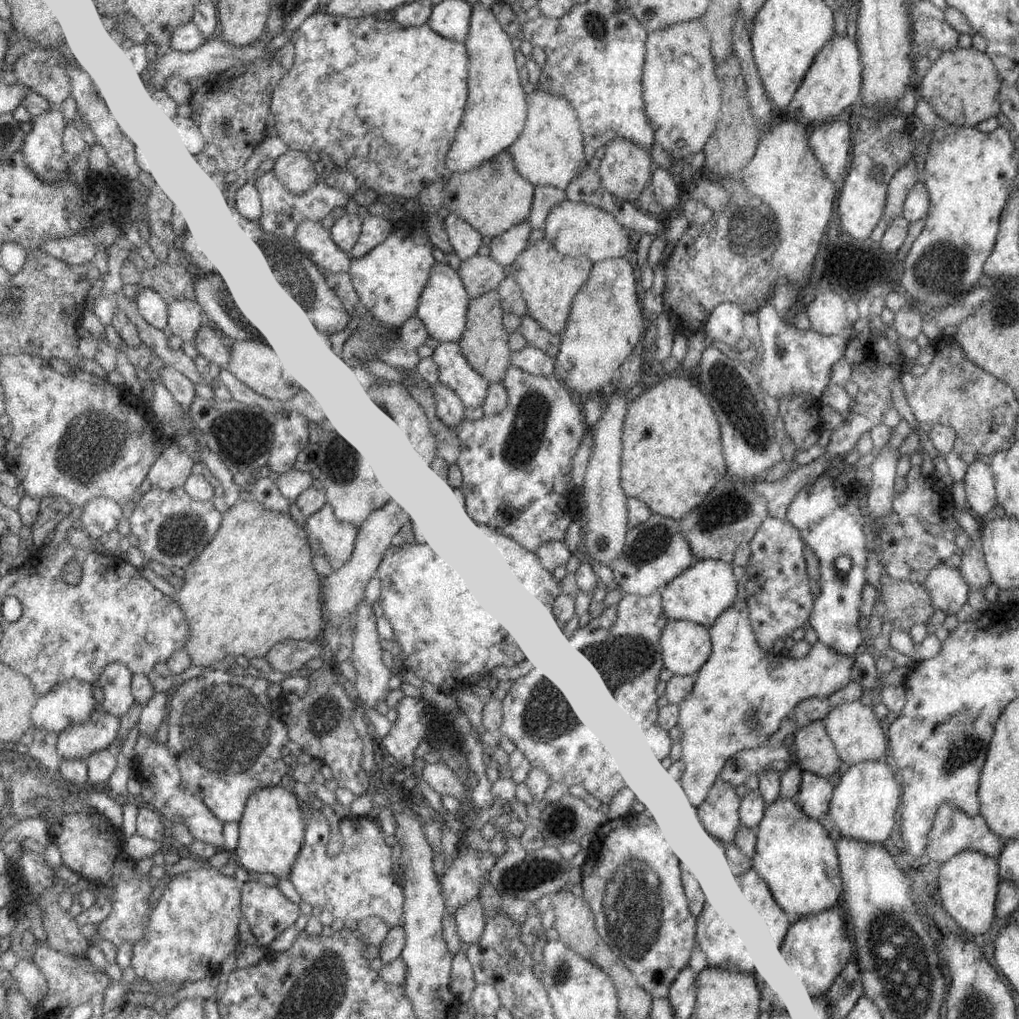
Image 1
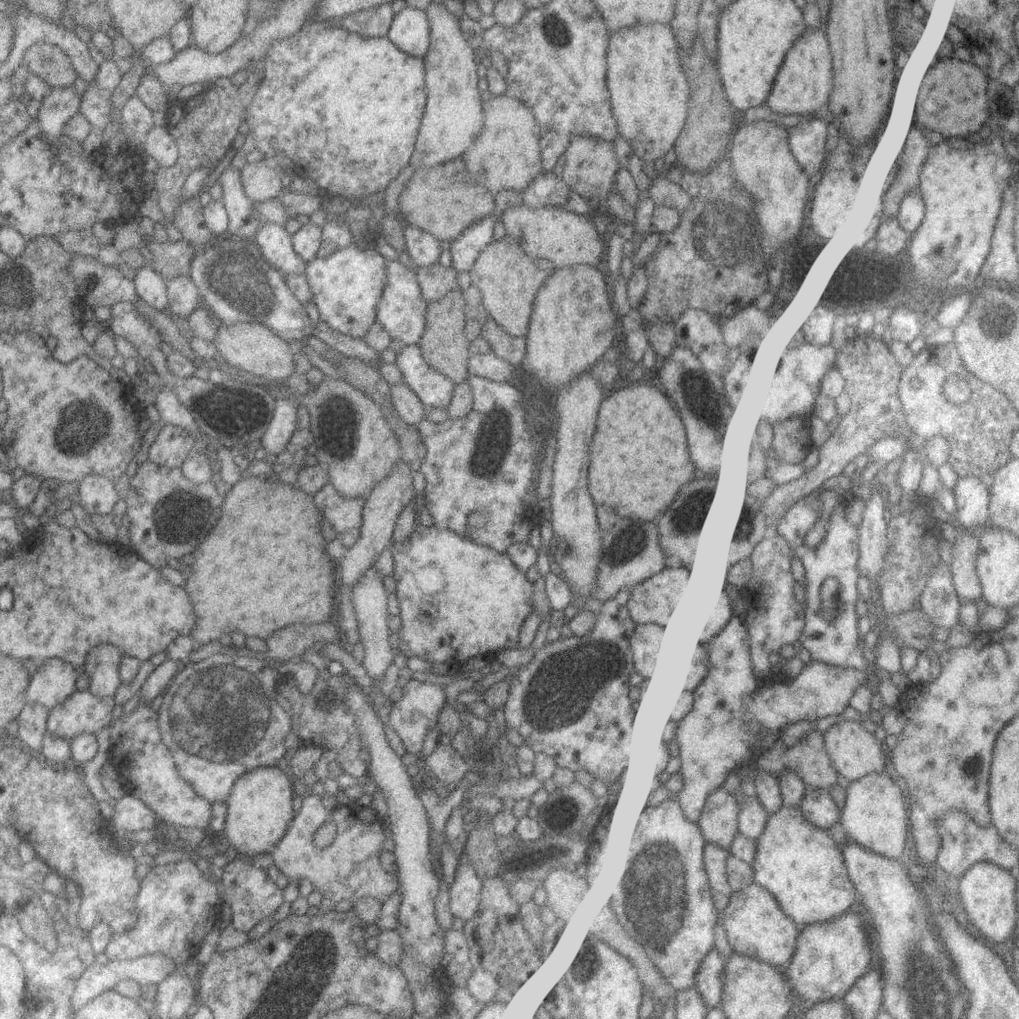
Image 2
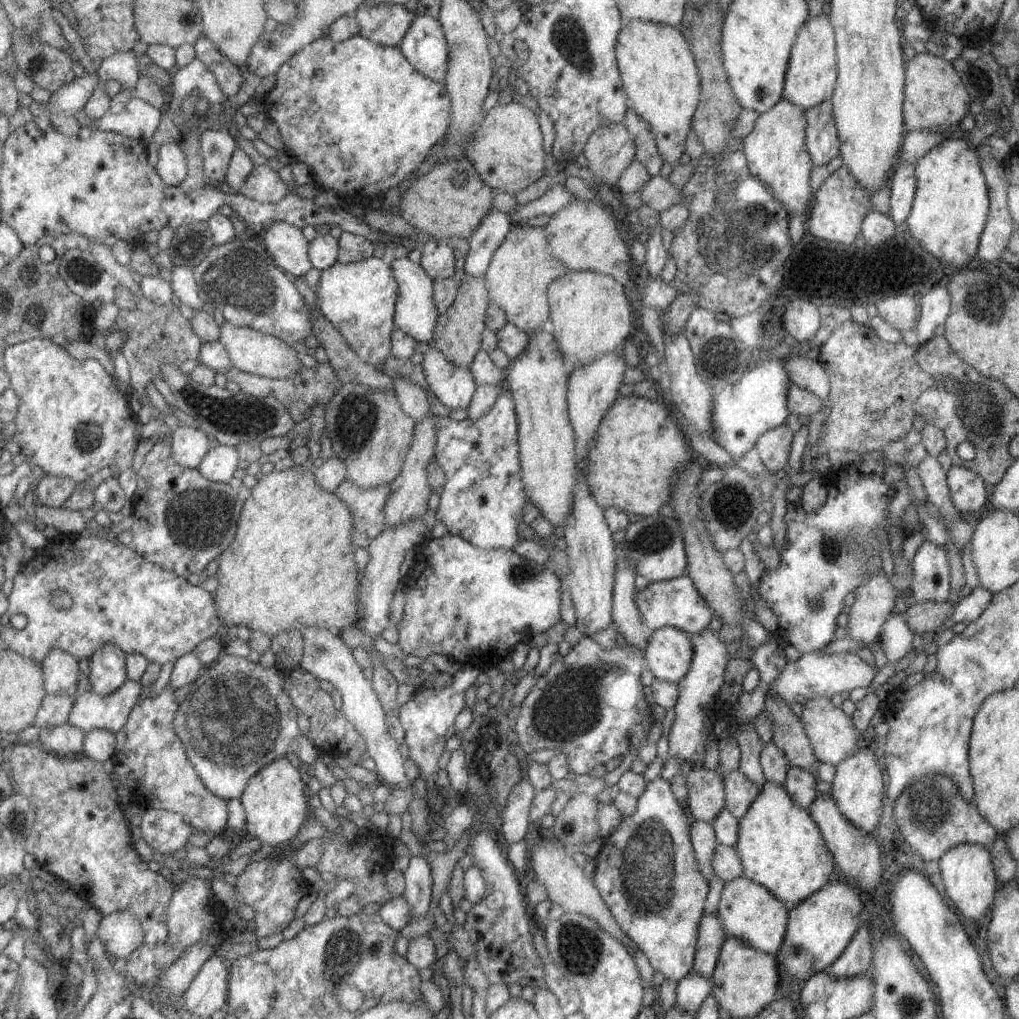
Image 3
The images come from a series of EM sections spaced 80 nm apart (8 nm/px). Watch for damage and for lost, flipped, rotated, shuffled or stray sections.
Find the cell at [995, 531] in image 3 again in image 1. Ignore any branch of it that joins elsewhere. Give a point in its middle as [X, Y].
[1010, 551]

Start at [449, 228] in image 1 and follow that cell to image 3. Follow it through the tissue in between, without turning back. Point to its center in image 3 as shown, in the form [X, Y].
[437, 260]

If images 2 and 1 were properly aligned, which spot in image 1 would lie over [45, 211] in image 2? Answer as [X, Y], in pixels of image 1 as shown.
[39, 225]

